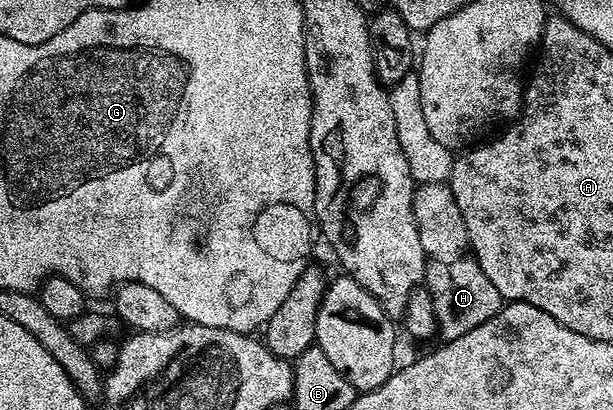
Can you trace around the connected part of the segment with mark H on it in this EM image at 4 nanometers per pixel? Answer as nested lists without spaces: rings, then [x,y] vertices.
[[[463,257],[451,263],[431,262],[426,268],[425,290],[430,292],[430,300],[438,318],[438,330],[443,340],[459,339],[464,333],[484,325],[501,311],[504,306],[502,294],[484,277],[484,269],[473,258]]]

